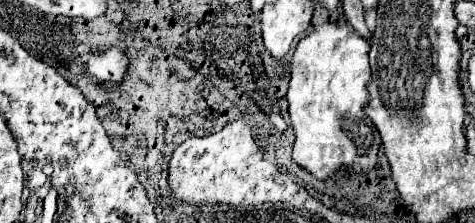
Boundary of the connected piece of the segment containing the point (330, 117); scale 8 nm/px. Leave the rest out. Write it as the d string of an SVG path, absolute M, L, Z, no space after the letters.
M325 23L315 27L311 35L301 37L293 53L291 81L287 91L289 115L297 137L293 145L293 161L303 169L307 169L317 179L329 179L333 177L335 169L341 167L349 167L355 171L369 171L377 163L381 135L363 109L369 99L367 83L371 79L367 53L369 53L369 41L359 37L349 23Z

